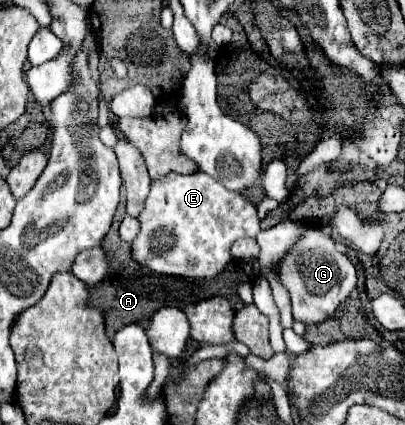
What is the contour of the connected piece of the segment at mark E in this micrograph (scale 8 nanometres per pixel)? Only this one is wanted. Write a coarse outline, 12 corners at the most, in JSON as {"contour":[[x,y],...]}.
{"contour":[[204,172],[154,180],[132,258],[210,278],[256,236],[254,204]]}

